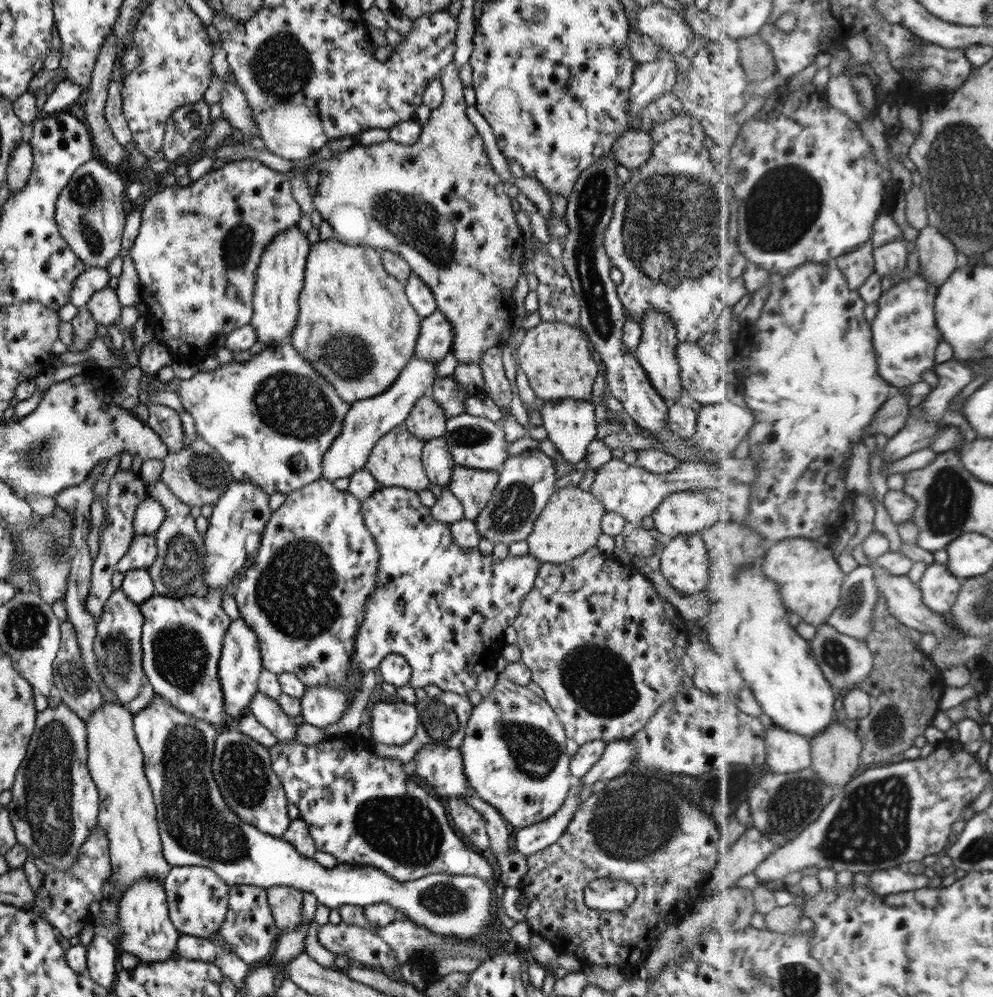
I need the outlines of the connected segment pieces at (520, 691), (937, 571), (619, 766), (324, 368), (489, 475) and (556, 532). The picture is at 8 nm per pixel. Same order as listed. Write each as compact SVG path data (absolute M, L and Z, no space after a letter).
M502 675L488 696L473 706L459 749L474 794L496 808L510 828L517 830L546 820L562 806L575 781L569 769L569 744L565 729L546 699Z
M930 565L926 571L920 587L924 594L924 602L934 612L950 614L964 581L956 577L949 569L949 565Z
M620 739L607 743L601 757L593 764L589 771L576 781L591 788L594 782L607 781L620 776L631 769L633 758L637 750L629 739Z
M335 239L310 246L305 279L299 294L299 315L289 342L349 405L382 394L394 384L413 357L422 317L405 293L405 284L385 271L381 253L367 245L351 246Z
M460 465L453 467L448 488L460 499L464 519L474 521L486 508L500 475L500 470L476 470Z
M577 486L554 491L526 539L528 552L541 563L562 564L579 557L596 546L598 536L603 533L601 518L605 511L605 506L590 491Z

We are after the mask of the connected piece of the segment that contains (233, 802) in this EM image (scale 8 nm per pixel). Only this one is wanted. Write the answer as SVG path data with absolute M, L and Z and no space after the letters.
M222 732L215 740L215 751L211 764L214 780L219 786L225 803L233 810L238 818L255 826L260 832L271 834L281 838L288 830L291 818L288 814L288 801L280 782L279 775L271 767L271 754L269 749L259 742L252 740L248 735L241 732Z

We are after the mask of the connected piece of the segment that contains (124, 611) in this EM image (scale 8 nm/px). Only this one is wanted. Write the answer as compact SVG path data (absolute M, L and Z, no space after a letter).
M119 589L114 590L112 595L108 597L108 601L104 606L104 611L100 616L98 621L97 636L94 638L94 655L96 655L97 668L100 670L100 673L104 675L105 685L108 688L111 688L115 692L117 700L124 704L128 704L131 700L134 700L142 688L142 678L144 678L144 669L142 661L142 628L144 625L145 619L142 615L139 605L136 605L134 602L131 602L126 594Z

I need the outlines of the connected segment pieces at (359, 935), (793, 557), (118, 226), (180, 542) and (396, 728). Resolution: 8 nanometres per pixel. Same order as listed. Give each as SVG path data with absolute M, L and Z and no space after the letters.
M342 922L336 925L327 923L319 927L317 937L326 950L336 955L345 954L364 966L382 970L391 979L401 974L402 963L396 958L397 954L372 929Z
M812 538L786 539L773 546L764 559L763 570L784 589L784 603L805 623L820 627L840 609L847 574L836 559L827 540Z
M94 158L82 164L59 194L55 206L55 221L64 241L86 265L108 268L110 261L122 250L127 213L122 205L125 188L120 174Z
M158 480L154 486L157 501L164 507L166 518L160 528L153 534L156 539L157 556L149 568L149 574L154 584L155 593L170 598L184 599L188 597L202 597L207 591L204 574L204 539L196 529L195 518L190 515L187 504L179 498L162 481Z
M378 700L371 711L370 738L373 742L381 742L388 746L402 746L418 730L420 716L416 704L408 704L402 700L392 702Z

